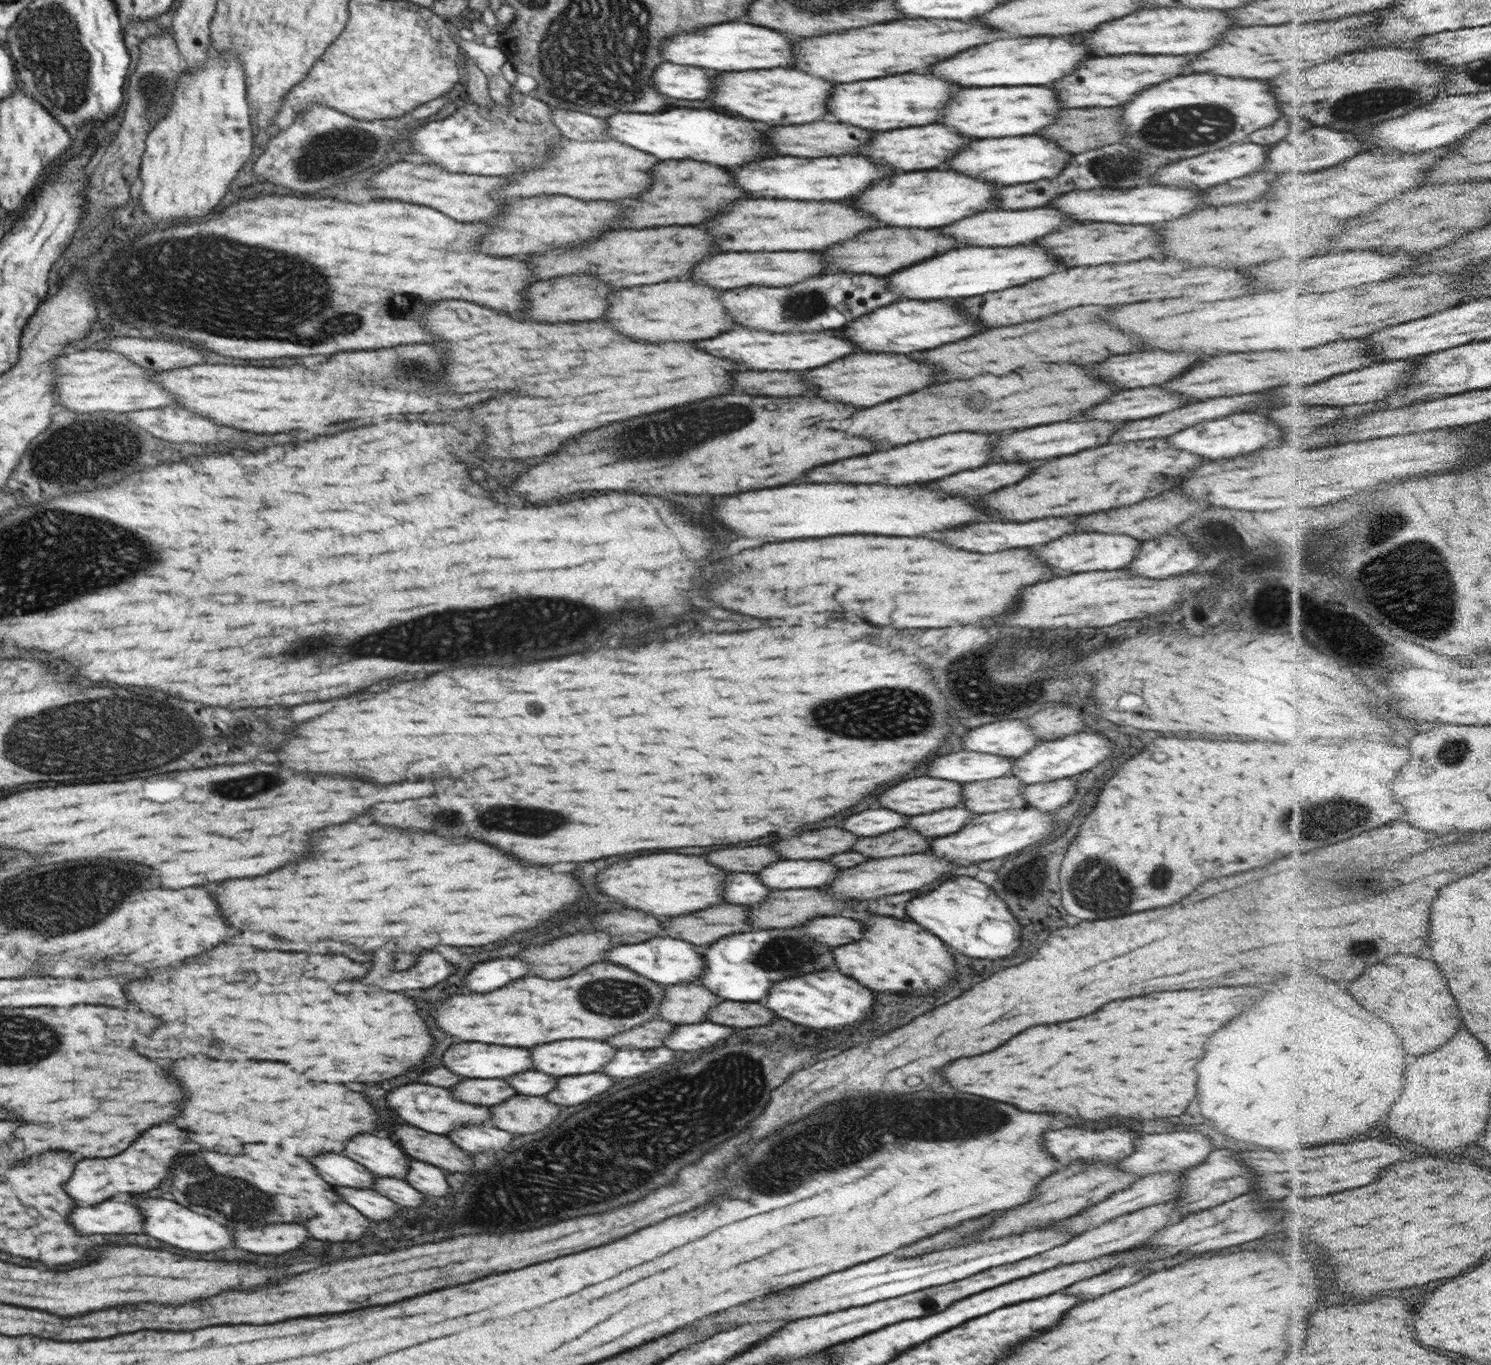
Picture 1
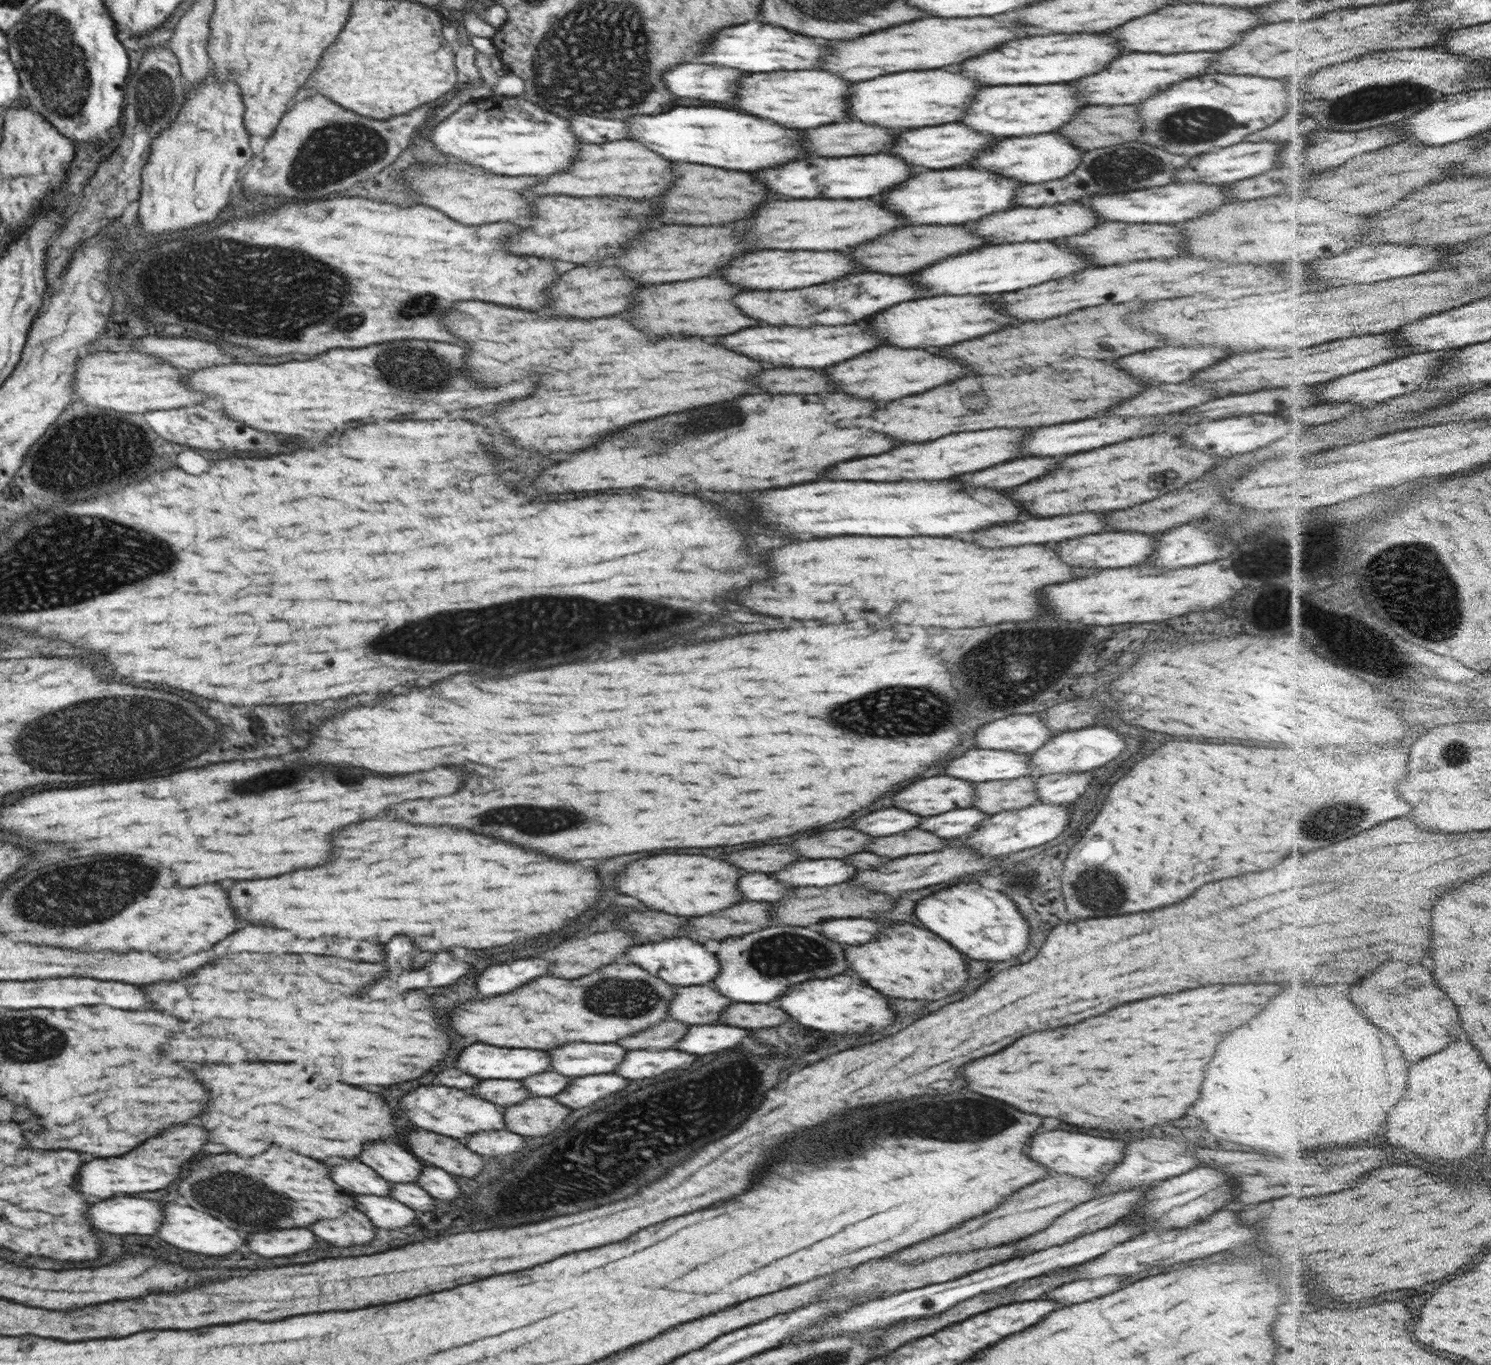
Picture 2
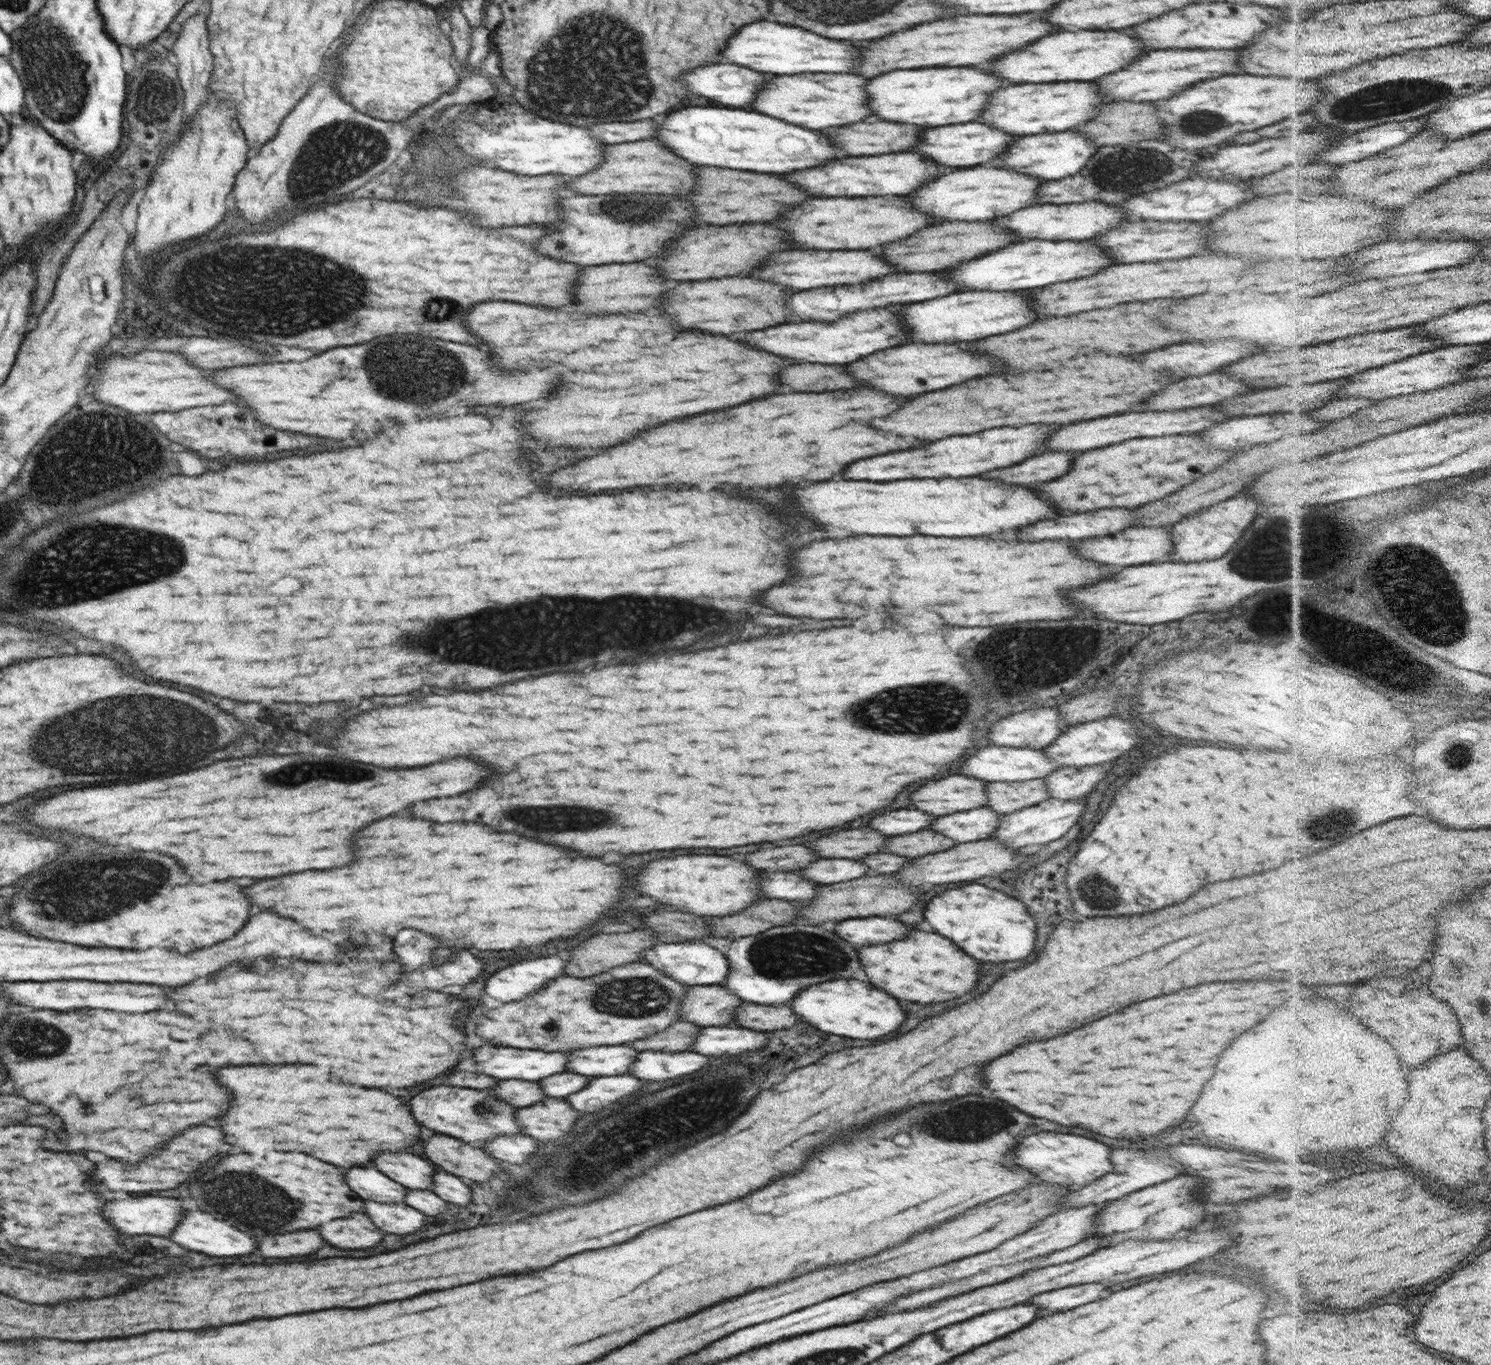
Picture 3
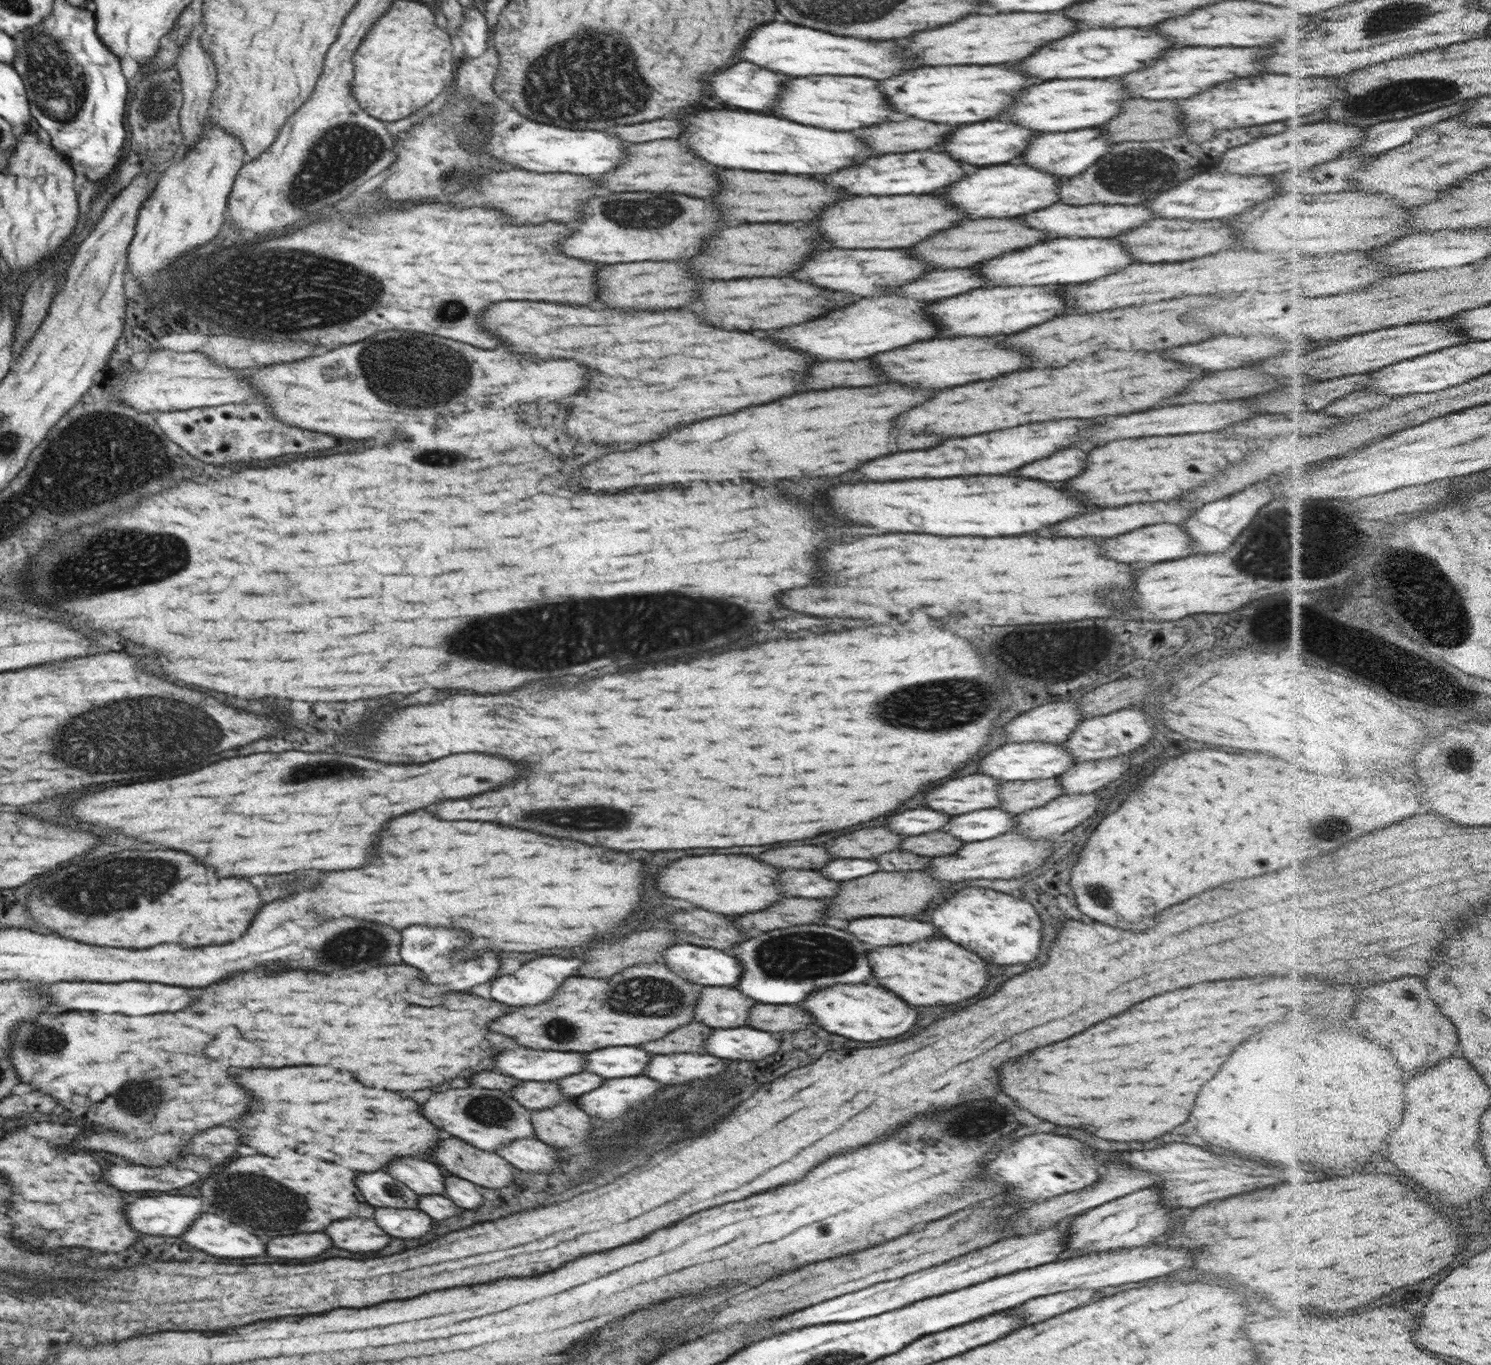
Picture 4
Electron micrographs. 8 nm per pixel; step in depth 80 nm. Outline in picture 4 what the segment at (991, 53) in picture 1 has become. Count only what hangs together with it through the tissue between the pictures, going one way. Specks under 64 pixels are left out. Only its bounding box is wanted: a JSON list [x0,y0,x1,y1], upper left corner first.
[1016,28,1172,80]

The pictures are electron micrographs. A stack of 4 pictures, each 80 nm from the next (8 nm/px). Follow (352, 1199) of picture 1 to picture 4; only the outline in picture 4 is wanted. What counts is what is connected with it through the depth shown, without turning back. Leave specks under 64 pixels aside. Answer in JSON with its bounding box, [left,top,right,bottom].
[376,1208,432,1238]

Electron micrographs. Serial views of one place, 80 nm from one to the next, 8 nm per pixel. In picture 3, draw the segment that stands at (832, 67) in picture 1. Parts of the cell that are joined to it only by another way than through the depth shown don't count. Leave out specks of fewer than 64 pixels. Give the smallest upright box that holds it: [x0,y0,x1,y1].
[858,12,1054,78]

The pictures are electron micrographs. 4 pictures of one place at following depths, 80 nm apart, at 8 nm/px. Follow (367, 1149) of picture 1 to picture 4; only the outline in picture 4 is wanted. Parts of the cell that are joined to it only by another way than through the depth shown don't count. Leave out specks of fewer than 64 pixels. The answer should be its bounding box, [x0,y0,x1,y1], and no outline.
[386,1158,445,1196]

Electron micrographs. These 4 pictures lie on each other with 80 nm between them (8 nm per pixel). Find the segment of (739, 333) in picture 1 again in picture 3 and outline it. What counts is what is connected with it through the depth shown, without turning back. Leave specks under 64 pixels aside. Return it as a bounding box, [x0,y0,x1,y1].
[734,305,908,364]

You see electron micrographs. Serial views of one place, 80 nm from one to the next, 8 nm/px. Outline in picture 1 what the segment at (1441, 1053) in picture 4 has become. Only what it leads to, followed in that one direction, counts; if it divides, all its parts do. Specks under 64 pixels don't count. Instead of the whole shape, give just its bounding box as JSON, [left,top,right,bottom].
[1352,956,1464,1056]

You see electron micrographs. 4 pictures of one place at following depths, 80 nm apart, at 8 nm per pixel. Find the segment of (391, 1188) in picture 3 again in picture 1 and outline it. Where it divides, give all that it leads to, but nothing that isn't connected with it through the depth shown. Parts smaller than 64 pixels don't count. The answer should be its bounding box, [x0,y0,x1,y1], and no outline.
[310,1154,374,1188]

